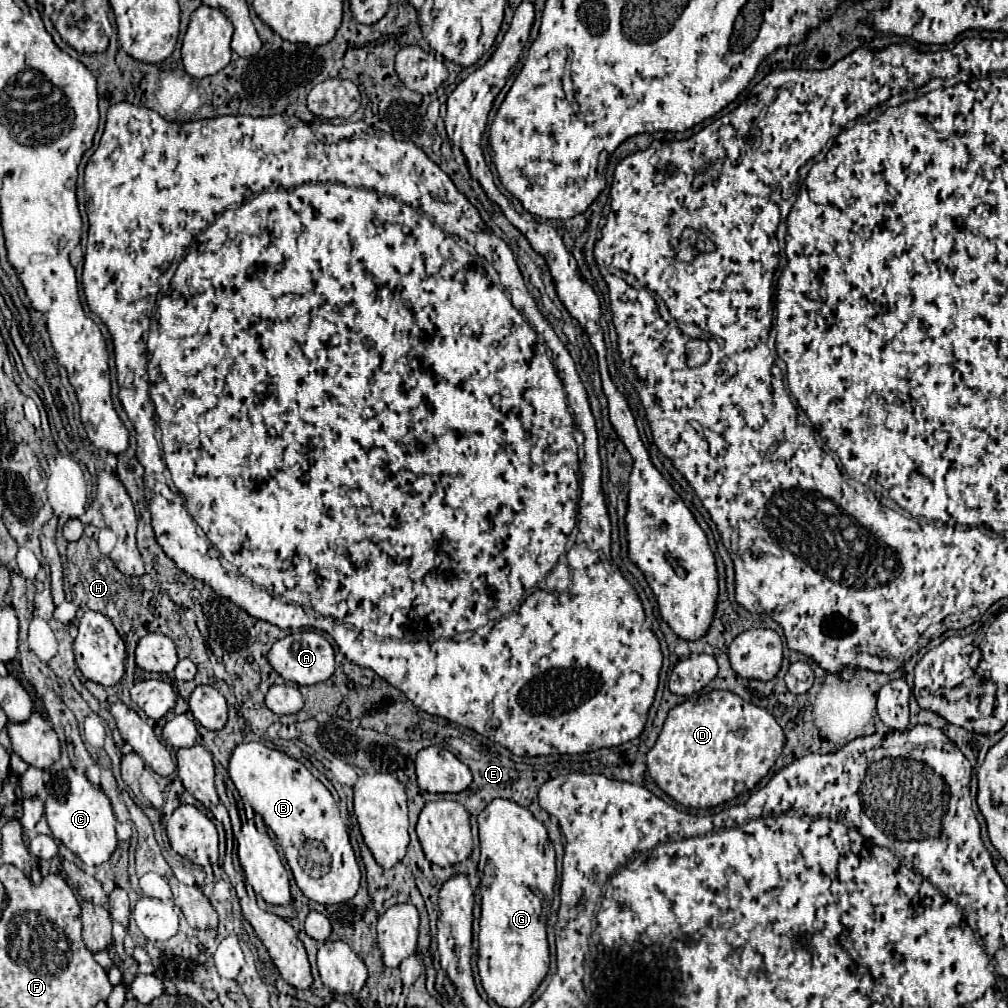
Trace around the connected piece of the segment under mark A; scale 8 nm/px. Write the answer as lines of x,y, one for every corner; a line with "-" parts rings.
299,631
291,633
283,639
279,639
271,651
267,653
267,659
271,667
285,679
297,685
315,685
327,681
335,671
335,659
333,659
333,647
331,643
317,631

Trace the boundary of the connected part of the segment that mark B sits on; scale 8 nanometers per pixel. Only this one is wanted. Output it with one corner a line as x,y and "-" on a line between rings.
243,743
237,745
231,755
229,777
241,799
247,799
253,811
259,813
265,825
277,835
295,883
307,899
327,905
345,903
355,897
361,871
349,843
347,827
339,817
339,805
303,763
263,743

